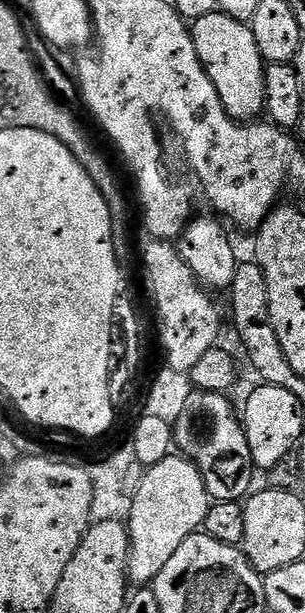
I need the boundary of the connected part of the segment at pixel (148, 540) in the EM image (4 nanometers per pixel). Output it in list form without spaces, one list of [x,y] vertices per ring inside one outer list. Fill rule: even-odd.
[[[182,455],[161,459],[161,463],[146,470],[137,495],[130,498],[131,514],[125,517],[127,534],[131,540],[127,580],[132,586],[147,587],[161,575],[161,567],[173,559],[177,547],[194,533],[200,532],[205,515],[213,504],[209,491],[194,463]]]

